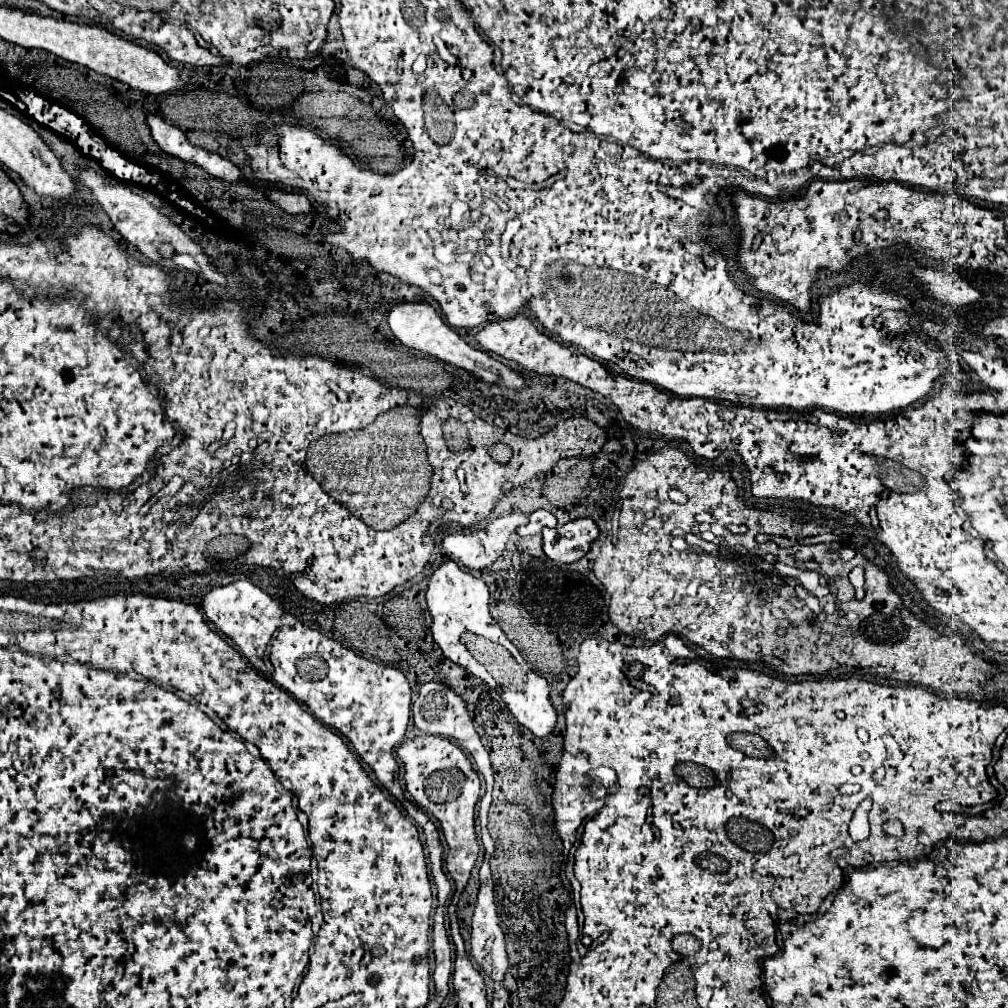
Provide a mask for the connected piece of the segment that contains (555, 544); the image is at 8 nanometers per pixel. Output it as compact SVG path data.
M579 518L565 526L543 530L543 552L559 564L579 562L599 538L599 526L591 518Z

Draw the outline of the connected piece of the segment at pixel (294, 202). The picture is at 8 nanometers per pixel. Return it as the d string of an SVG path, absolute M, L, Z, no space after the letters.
M271 192L269 198L273 202L277 202L279 208L287 210L289 214L307 214L311 210L311 204L309 204L309 198L303 196L303 194L285 194L285 192Z

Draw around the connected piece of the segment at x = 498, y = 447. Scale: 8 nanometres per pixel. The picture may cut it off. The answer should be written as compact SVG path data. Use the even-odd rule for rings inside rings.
M497 442L497 444L493 444L491 448L489 448L489 456L495 460L495 462L503 462L503 464L507 464L509 460L511 460L511 456L513 456L513 450L507 446L507 444L501 444L501 442Z

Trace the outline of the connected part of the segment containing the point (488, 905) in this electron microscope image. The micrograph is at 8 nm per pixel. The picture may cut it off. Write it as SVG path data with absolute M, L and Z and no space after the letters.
M480 832L480 838L484 847L483 866L481 866L481 888L479 888L479 896L477 896L477 906L473 912L471 922L471 938L470 938L470 953L475 962L479 964L479 968L493 980L493 982L501 982L505 972L507 972L507 952L505 952L505 934L499 928L497 922L497 906L495 906L495 896L493 896L493 878L489 872L489 858L495 852L495 842L491 838L489 832Z

